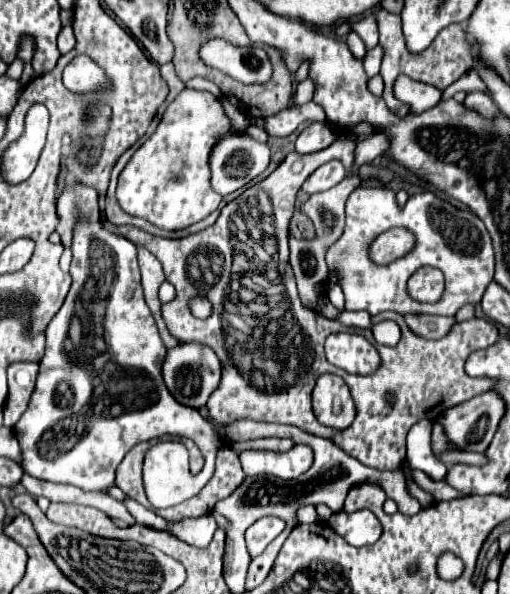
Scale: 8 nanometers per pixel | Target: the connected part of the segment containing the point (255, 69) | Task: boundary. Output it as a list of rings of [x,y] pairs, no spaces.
[[[208,38],[200,46],[200,58],[244,84],[262,84],[272,74],[272,64],[262,48],[236,48],[220,38]]]

